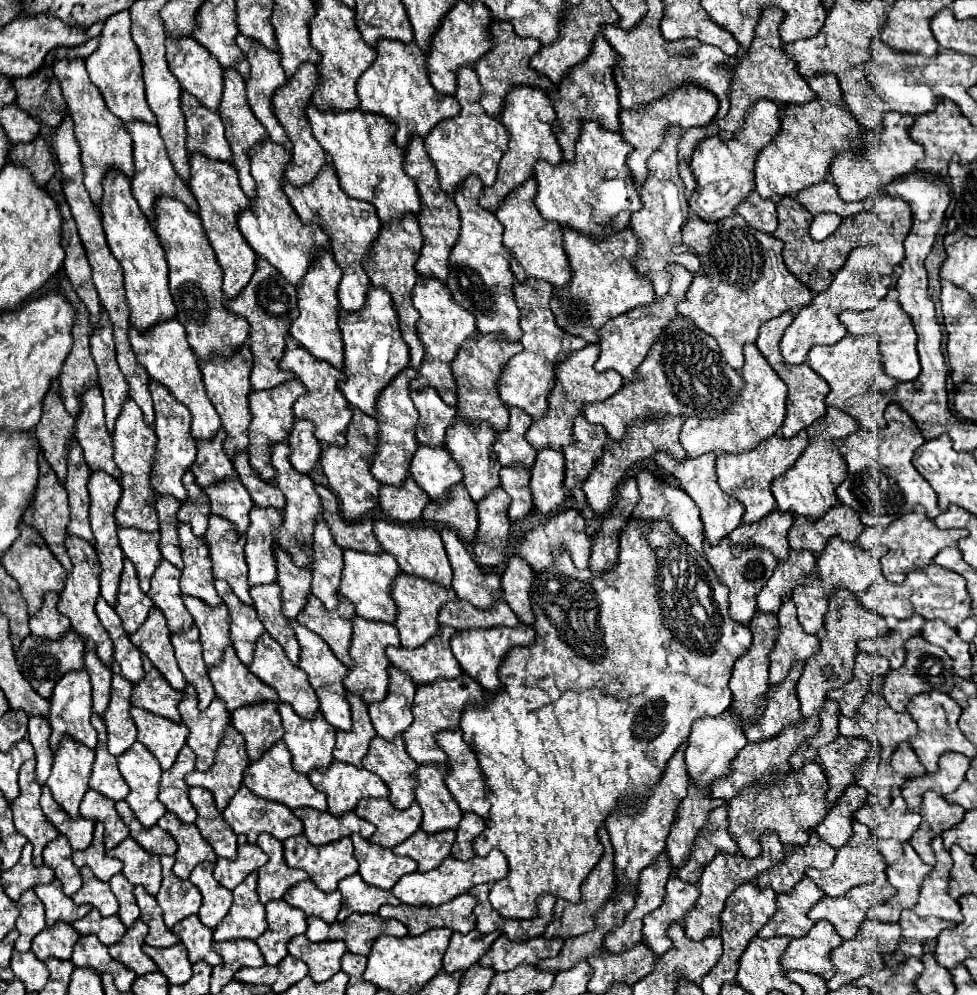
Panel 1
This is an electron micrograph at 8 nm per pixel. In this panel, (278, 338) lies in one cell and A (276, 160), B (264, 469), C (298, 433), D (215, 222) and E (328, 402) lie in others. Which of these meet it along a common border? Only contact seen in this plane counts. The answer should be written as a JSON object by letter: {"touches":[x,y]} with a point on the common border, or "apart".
{"A":{"touches":[277,271]},"B":{"touches":[272,388]},"C":"apart","D":{"touches":[246,284]},"E":{"touches":[281,359]}}

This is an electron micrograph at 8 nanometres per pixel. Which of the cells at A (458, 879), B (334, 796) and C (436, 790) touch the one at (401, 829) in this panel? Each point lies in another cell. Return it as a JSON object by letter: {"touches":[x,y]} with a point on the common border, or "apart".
{"A":"apart","B":{"touches":[369,799]},"C":{"touches":[421,811]}}

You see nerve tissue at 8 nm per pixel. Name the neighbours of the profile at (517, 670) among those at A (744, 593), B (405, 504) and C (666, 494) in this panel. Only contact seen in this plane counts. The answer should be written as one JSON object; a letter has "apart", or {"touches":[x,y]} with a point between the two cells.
{"A":{"touches":[728,592]},"B":"apart","C":{"touches":[673,530]}}

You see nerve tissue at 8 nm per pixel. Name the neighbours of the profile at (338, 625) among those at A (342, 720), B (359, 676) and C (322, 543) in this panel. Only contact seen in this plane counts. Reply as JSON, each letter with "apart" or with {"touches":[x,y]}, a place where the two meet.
{"A":{"touches":[324,641]},"B":{"touches":[351,643]},"C":{"touches":[323,603]}}

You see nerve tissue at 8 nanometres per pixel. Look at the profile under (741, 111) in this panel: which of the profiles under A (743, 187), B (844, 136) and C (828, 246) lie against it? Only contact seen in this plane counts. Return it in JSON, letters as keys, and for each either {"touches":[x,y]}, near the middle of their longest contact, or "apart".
{"A":{"touches":[747,116]},"B":{"touches":[804,102]},"C":"apart"}

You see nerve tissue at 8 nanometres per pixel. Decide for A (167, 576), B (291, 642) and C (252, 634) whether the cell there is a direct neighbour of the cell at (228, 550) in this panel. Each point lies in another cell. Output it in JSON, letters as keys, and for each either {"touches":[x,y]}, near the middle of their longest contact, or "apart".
{"A":"apart","B":{"touches":[250,596]},"C":{"touches":[233,592]}}

